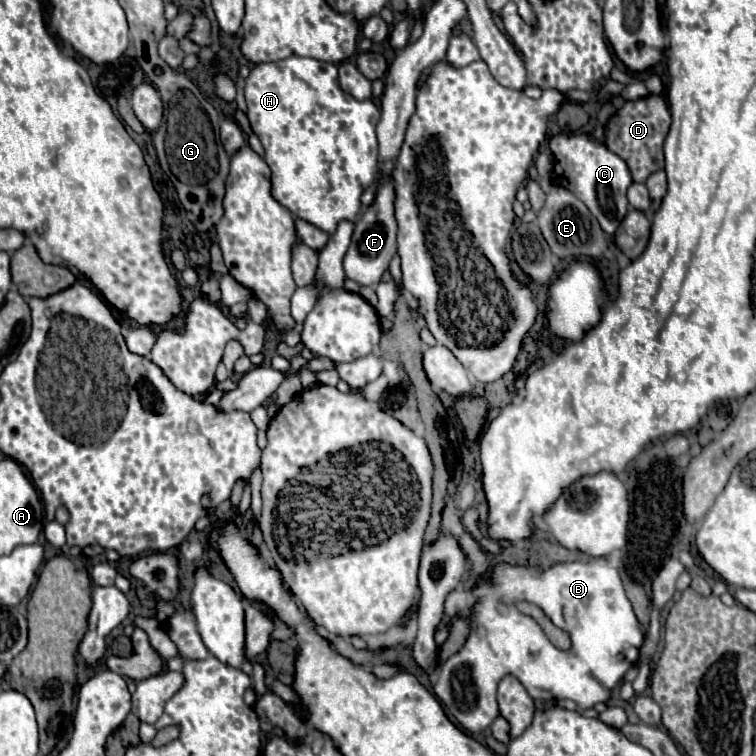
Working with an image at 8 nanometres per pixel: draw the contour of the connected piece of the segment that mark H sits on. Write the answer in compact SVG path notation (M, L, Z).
M286 57L254 65L246 79L246 105L252 131L264 145L264 161L272 171L272 197L292 211L294 217L332 235L340 221L356 221L362 213L360 197L374 183L378 171L376 125L380 111L372 101L358 101L338 85L338 69L310 57Z

